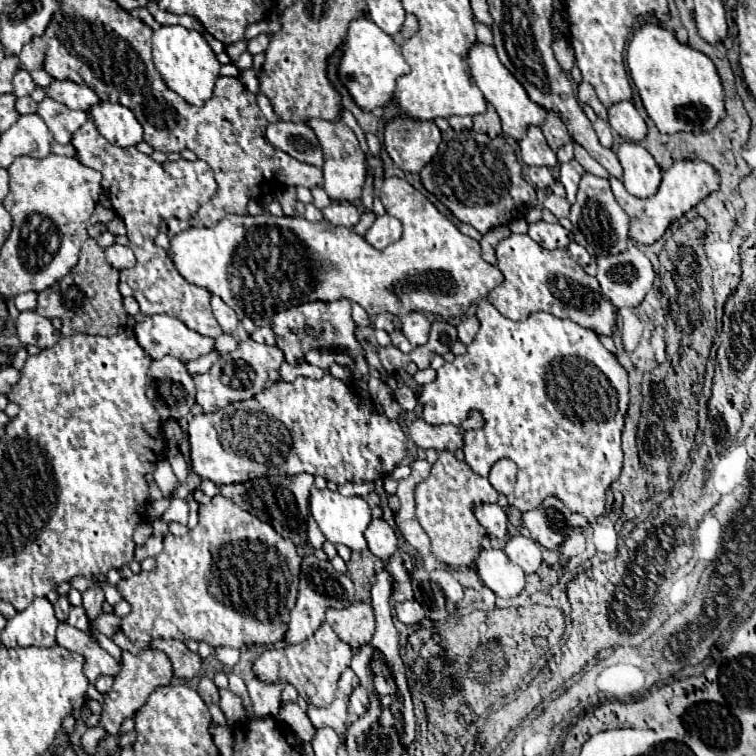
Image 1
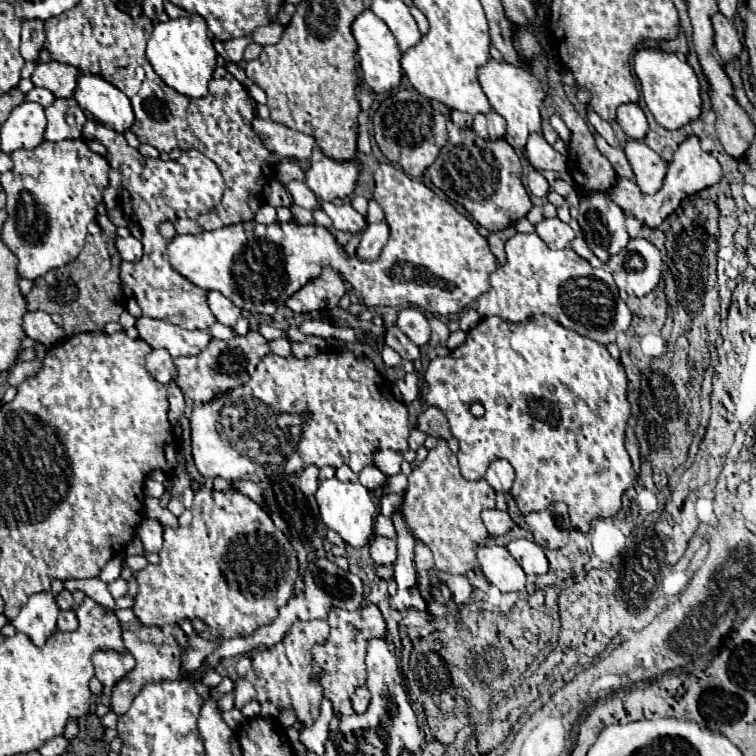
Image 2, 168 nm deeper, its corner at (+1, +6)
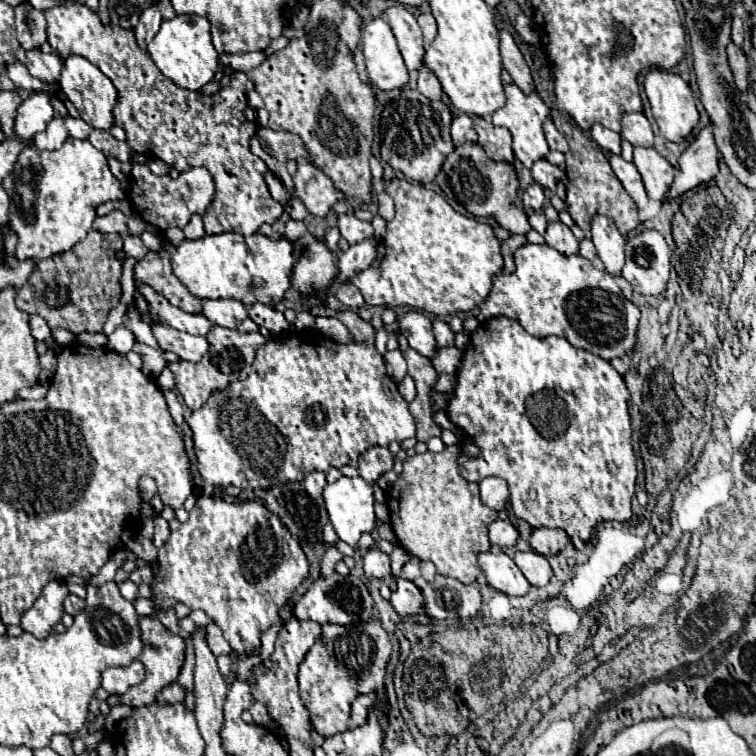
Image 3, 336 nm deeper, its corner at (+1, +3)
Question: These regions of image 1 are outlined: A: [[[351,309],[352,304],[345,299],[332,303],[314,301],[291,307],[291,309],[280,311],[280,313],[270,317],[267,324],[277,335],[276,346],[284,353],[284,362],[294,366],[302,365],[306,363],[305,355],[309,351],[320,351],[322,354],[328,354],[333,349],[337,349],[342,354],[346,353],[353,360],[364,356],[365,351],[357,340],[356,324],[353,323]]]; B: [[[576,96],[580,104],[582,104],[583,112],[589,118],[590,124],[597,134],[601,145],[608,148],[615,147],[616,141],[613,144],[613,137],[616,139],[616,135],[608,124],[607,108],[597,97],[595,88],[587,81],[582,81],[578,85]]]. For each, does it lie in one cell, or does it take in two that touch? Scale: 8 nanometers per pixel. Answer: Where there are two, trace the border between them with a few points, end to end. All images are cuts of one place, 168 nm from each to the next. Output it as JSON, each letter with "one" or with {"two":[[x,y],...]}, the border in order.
{"A":"one","B":{"two":[[581,103],[585,102],[607,122]]}}

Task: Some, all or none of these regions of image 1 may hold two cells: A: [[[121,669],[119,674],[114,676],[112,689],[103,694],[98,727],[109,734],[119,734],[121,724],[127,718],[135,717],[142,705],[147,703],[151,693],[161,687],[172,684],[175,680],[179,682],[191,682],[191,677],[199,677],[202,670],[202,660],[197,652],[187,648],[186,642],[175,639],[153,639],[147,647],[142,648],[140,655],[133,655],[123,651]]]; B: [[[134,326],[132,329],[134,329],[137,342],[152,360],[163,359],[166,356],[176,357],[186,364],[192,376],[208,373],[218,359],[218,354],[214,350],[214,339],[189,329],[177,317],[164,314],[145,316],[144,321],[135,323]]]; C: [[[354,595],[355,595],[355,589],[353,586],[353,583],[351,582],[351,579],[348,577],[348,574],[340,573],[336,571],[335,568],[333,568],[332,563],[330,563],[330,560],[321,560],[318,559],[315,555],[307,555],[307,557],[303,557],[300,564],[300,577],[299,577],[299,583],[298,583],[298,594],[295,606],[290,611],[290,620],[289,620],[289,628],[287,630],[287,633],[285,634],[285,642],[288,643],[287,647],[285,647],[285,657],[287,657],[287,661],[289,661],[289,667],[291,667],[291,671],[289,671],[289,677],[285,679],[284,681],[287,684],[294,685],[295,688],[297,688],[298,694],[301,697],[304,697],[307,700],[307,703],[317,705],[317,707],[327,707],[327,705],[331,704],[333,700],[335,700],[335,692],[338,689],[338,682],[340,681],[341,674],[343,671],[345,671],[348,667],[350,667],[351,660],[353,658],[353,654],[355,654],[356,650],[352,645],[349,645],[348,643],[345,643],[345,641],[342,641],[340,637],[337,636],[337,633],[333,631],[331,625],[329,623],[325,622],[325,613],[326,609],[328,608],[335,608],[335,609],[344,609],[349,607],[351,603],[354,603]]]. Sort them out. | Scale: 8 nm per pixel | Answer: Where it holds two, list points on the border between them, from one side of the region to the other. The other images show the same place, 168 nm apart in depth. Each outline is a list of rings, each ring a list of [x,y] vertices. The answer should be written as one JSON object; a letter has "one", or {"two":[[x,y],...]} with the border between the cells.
{"A":{"two":[[147,647],[162,652],[168,658],[175,679]]},"B":{"two":[[213,351],[198,358],[188,360],[185,363]]},"C":{"two":[[324,622],[304,640],[288,644]]}}

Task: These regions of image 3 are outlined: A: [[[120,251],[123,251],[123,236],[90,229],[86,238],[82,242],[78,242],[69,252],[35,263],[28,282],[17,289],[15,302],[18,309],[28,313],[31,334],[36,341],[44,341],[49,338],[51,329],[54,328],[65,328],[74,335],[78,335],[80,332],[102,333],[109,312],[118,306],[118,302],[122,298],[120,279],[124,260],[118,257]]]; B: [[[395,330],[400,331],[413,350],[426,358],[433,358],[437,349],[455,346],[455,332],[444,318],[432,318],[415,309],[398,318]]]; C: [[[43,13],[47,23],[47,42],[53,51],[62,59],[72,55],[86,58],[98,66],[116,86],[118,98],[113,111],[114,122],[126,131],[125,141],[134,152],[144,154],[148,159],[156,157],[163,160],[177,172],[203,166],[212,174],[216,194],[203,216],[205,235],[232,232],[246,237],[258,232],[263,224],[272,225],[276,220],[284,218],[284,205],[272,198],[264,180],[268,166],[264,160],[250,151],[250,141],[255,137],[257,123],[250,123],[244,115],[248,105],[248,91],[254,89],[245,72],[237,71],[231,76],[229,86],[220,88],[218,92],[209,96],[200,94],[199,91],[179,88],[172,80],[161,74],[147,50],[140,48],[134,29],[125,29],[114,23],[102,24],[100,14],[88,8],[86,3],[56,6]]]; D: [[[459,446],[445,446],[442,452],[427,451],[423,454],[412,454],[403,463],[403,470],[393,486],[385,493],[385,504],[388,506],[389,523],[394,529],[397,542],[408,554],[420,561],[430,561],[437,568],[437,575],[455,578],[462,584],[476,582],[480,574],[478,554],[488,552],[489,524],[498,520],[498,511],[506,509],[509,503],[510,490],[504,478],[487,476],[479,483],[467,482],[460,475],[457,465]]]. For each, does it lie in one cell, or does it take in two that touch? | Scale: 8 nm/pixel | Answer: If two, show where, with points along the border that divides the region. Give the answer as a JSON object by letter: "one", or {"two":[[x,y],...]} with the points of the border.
{"A":{"two":[[29,315],[37,313],[50,329]]},"B":{"two":[[432,318],[431,332],[437,348]]},"C":"one","D":{"two":[[479,483],[480,499],[497,511]]}}

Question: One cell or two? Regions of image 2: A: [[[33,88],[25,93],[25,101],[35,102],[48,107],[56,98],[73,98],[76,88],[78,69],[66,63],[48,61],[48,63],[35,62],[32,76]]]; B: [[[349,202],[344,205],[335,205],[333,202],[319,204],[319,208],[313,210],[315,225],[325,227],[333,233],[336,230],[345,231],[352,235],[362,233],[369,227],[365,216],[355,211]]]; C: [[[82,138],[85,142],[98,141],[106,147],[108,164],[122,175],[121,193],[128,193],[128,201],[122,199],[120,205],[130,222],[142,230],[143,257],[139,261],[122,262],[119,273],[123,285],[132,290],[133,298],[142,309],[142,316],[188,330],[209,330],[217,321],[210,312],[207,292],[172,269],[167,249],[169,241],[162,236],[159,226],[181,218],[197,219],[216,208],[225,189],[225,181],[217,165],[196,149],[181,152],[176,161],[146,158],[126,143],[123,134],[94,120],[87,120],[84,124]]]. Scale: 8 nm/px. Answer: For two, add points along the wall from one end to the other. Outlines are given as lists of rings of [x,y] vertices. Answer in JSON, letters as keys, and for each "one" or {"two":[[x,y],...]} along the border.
{"A":{"two":[[33,86],[47,88],[57,97]]},"B":{"two":[[319,208],[325,212],[336,229]]},"C":"one"}

